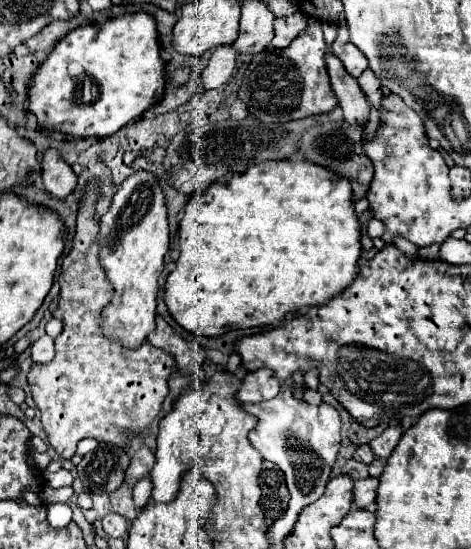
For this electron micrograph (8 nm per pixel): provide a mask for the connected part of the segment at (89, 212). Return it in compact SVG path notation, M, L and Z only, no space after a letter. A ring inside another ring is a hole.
M88 184L88 192L78 212L74 246L62 262L58 280L60 302L52 312L52 316L60 318L64 324L62 334L54 338L56 356L48 364L32 364L28 374L30 392L42 414L40 420L48 434L48 442L62 458L72 458L82 438L130 446L124 432L134 430L134 436L138 436L158 416L168 394L168 376L174 370L172 356L160 348L152 348L148 342L144 342L142 348L126 350L118 342L102 336L100 310L110 302L112 286L98 262L98 224L92 220L96 200L96 184Z

